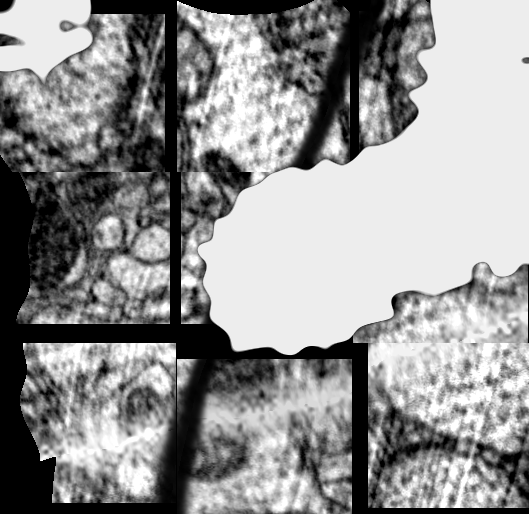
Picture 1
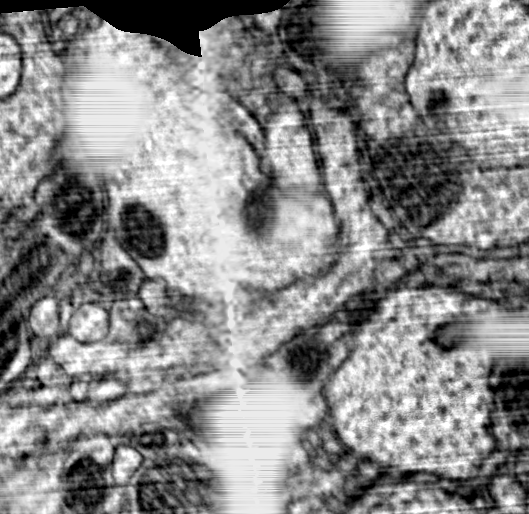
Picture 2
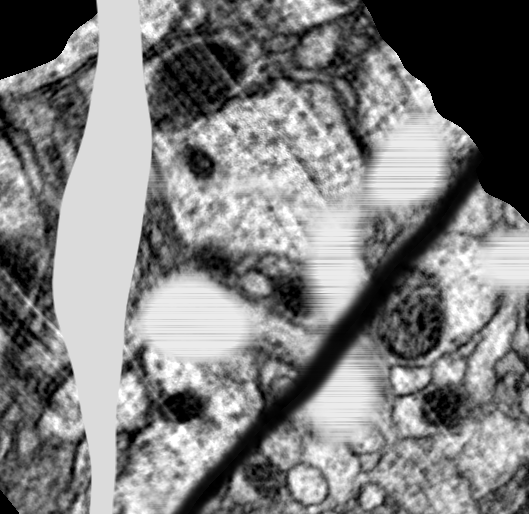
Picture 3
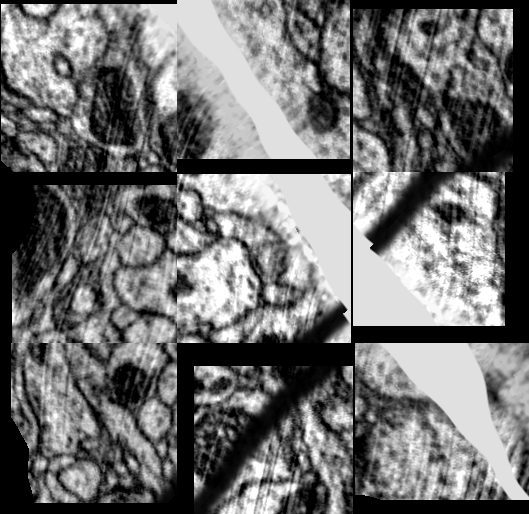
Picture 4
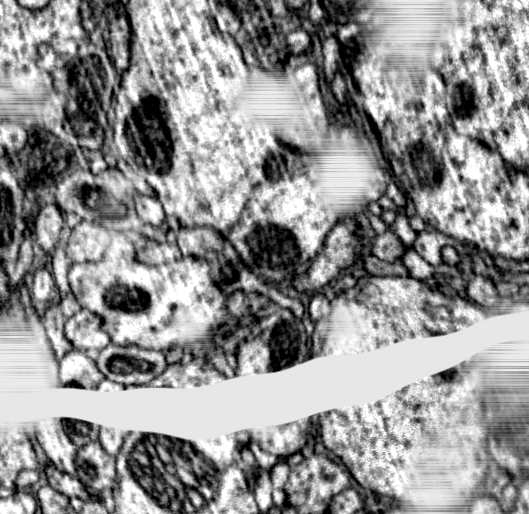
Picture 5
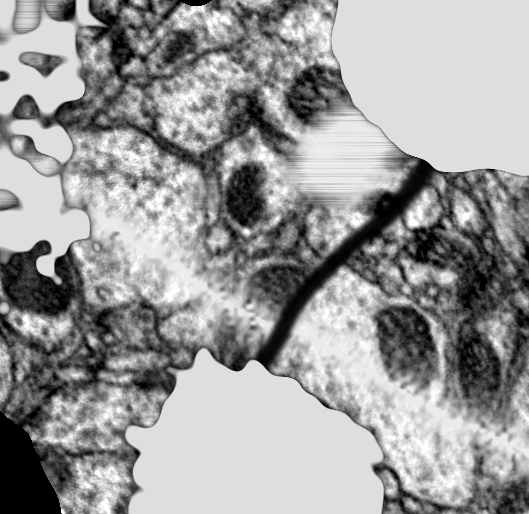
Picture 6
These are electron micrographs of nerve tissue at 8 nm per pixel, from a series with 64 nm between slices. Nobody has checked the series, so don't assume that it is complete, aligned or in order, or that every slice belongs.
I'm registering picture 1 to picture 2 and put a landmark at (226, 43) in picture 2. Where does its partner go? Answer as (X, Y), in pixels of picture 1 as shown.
(322, 25)

